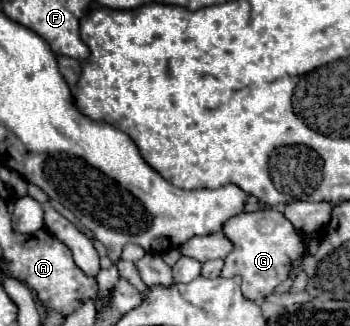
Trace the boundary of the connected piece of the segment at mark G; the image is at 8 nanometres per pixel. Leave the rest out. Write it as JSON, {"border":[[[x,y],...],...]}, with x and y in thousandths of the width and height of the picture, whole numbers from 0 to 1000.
{"border":[[[749,638],[720,656],[674,656],[634,693],[640,724],[663,742],[663,773],[640,791],[640,822],[629,834],[634,853],[691,853],[691,902],[709,920],[749,926],[771,908],[794,871],[823,853],[823,828],[834,798],[869,779],[869,742],[840,693],[811,669],[806,650],[777,638]]]}

